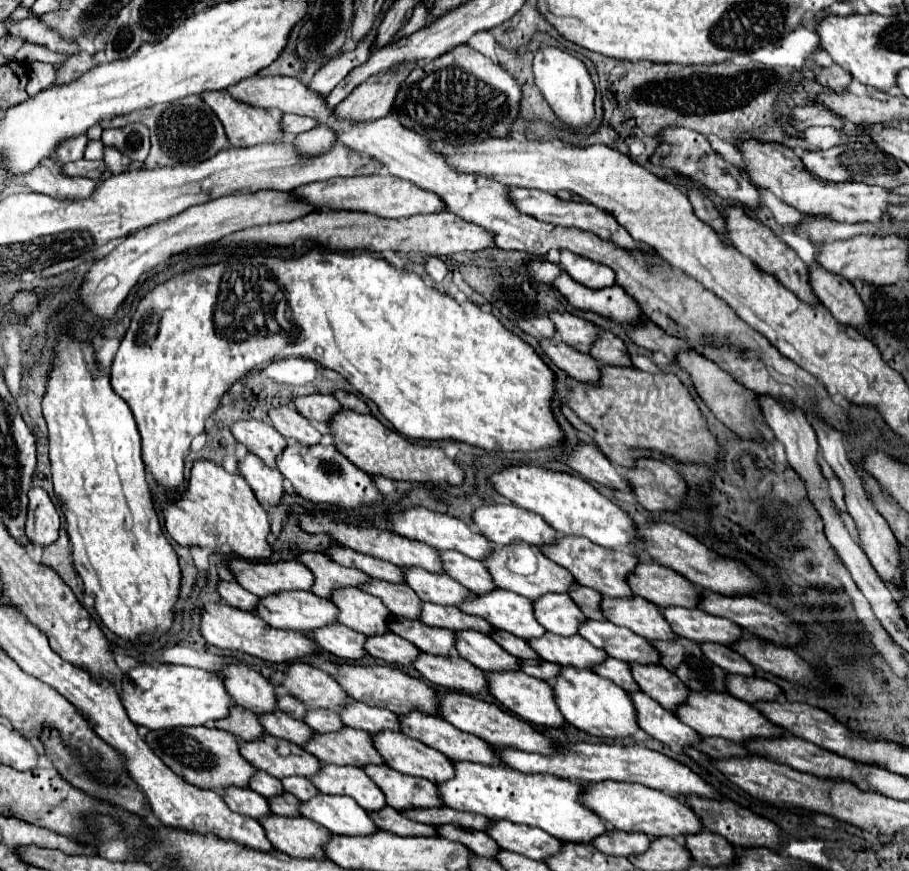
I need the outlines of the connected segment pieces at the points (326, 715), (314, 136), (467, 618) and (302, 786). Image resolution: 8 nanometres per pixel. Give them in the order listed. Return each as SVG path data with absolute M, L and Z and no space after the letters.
M311 709L311 711L307 711L303 723L309 725L317 733L339 731L343 727L337 709Z
M315 127L307 133L301 133L293 139L293 145L297 145L297 149L301 153L307 153L307 155L317 155L317 153L323 153L327 151L333 143L335 143L335 135L333 131L329 131L327 127Z
M423 603L419 619L425 625L445 627L445 629L451 629L451 631L473 629L473 631L481 631L485 635L489 635L493 631L493 627L487 621L481 621L481 617L467 615L467 613L463 613L459 609L453 609L453 607L447 607L447 605L429 605L429 603Z
M285 777L281 779L281 783L285 785L285 791L293 793L299 801L307 801L309 797L315 797L319 793L317 787L305 777Z

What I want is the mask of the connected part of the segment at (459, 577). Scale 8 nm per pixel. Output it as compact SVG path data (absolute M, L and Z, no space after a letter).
M441 551L441 561L445 565L445 573L465 585L471 593L489 593L495 589L495 583L483 561L473 561L455 551Z

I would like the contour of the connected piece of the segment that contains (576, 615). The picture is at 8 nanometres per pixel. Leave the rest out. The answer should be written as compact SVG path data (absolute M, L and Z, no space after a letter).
M547 593L533 601L535 619L557 635L575 635L579 625L587 619L567 593Z

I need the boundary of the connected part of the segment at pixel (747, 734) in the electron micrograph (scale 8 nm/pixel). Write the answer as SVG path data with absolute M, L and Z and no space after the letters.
M691 691L689 701L685 701L685 705L679 705L675 715L679 717L681 723L689 725L701 737L723 737L735 743L743 743L745 739L753 739L753 737L779 737L785 733L781 731L781 727L775 727L769 721L765 721L765 717L753 705L745 701L737 701L729 693L693 693Z

